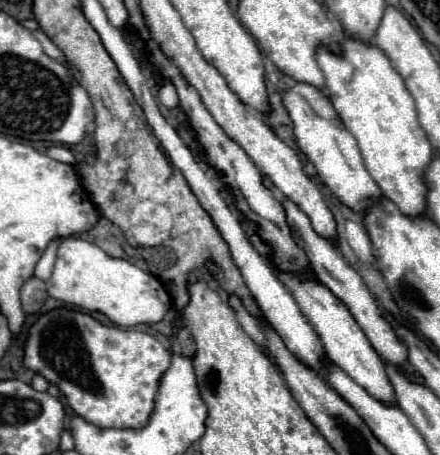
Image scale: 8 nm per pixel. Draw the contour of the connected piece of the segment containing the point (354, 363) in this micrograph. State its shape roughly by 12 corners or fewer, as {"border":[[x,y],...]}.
{"border":[[279,275],[327,357],[381,403],[385,363],[323,283]]}

